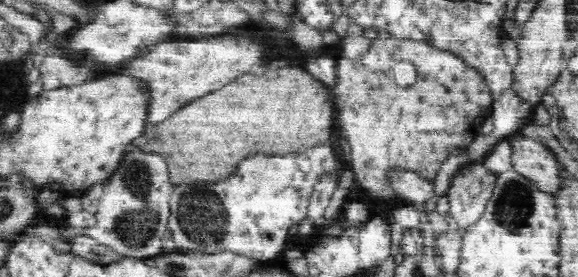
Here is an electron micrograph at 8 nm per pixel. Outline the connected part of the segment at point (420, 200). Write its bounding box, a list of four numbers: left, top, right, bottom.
[392,171,437,207]

